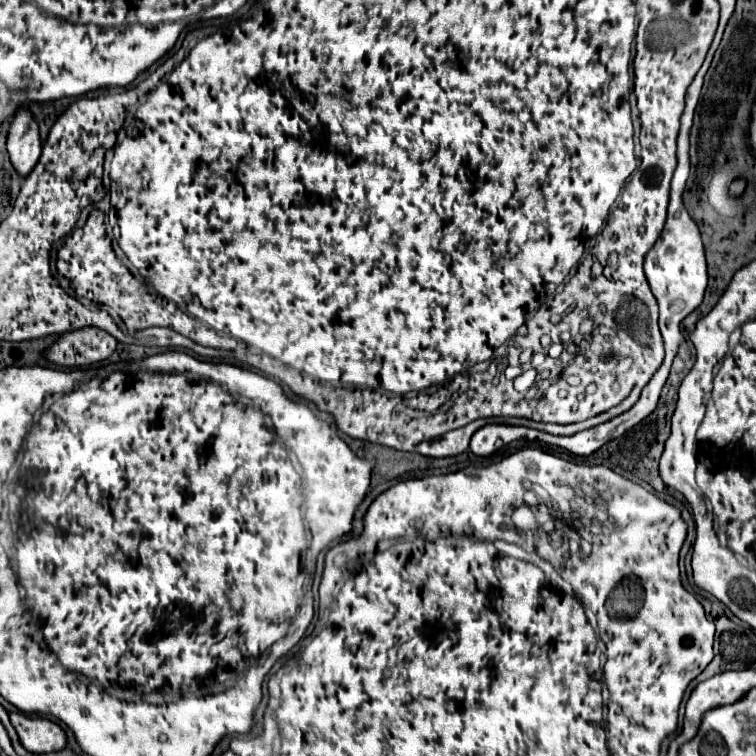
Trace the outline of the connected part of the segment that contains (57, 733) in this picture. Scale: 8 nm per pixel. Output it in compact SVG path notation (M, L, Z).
M10 713L10 721L20 737L20 743L32 753L62 751L68 743L64 729L44 717L28 717L24 713Z

